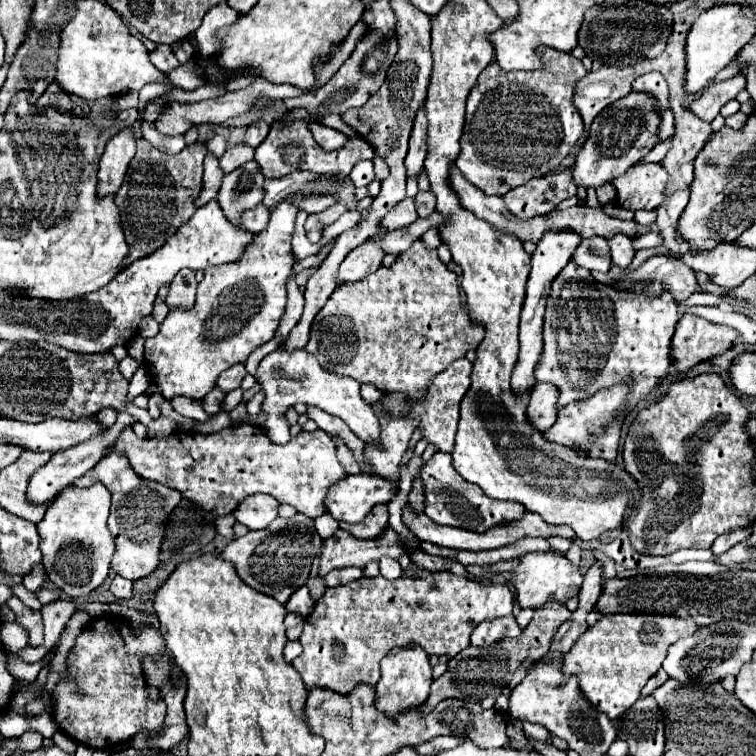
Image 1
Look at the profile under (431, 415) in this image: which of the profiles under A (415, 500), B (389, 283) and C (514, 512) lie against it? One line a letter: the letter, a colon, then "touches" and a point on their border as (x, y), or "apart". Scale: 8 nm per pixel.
A: apart
B: touches (436, 377)
C: touches (444, 451)

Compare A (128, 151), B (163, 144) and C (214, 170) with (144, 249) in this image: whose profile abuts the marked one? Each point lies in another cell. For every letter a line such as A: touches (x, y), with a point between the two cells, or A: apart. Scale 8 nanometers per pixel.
A: touches (127, 168)
B: touches (161, 150)
C: touches (201, 182)

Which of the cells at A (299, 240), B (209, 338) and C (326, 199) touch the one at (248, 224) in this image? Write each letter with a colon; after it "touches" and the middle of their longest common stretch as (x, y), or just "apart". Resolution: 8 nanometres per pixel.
A: apart
B: touches (266, 225)
C: touches (265, 205)

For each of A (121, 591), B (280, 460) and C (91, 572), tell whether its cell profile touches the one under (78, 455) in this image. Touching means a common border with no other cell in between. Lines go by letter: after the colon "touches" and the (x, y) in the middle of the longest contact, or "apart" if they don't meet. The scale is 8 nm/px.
A: apart
B: touches (118, 436)
C: touches (60, 490)

